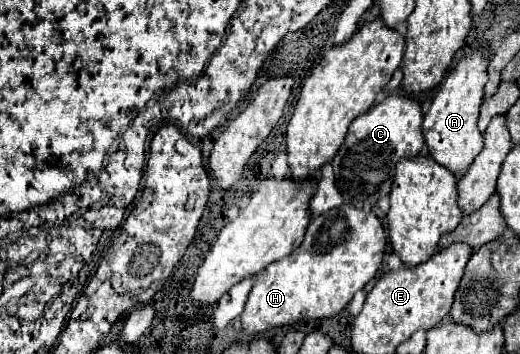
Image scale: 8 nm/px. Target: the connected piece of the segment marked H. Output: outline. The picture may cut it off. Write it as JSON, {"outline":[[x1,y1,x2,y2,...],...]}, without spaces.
{"outline":[[341,205,315,217,303,243,257,275,241,315,245,335,257,337,273,327,337,315,353,299,355,291,363,289,375,277,385,245,385,229,373,213]]}

